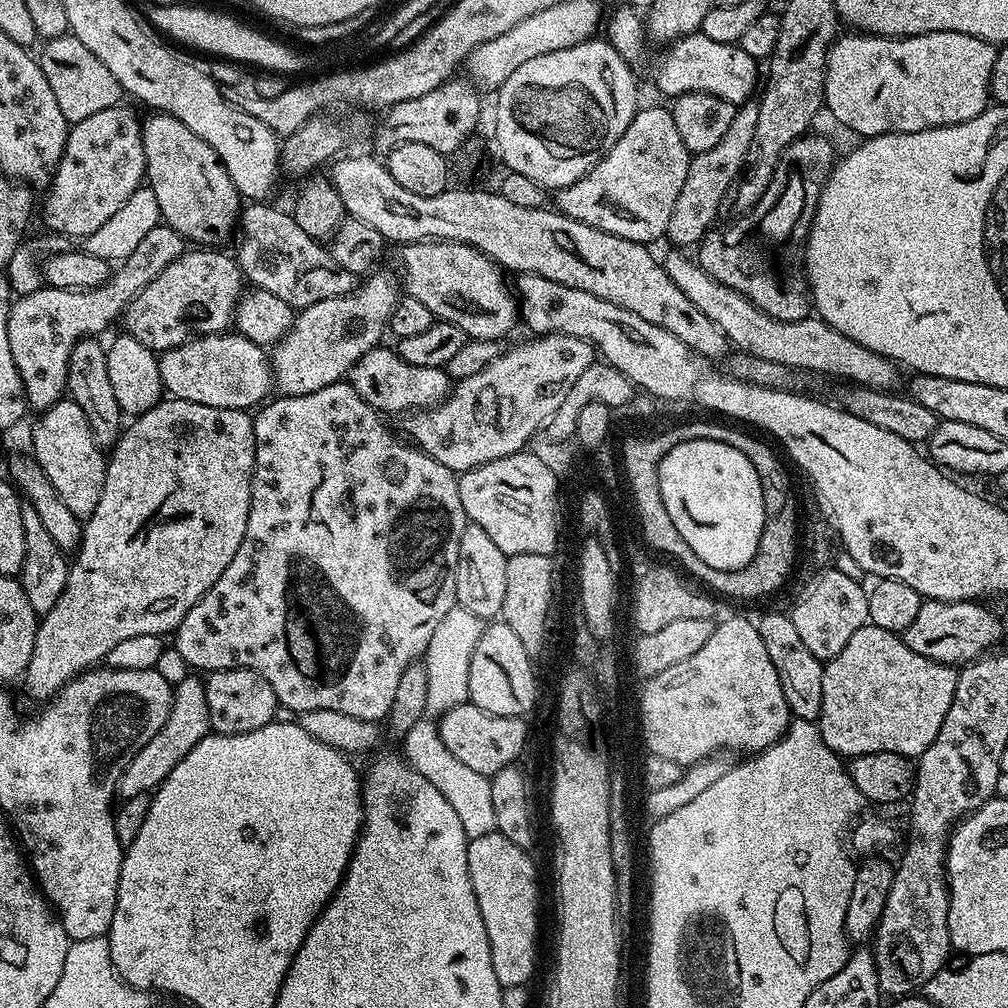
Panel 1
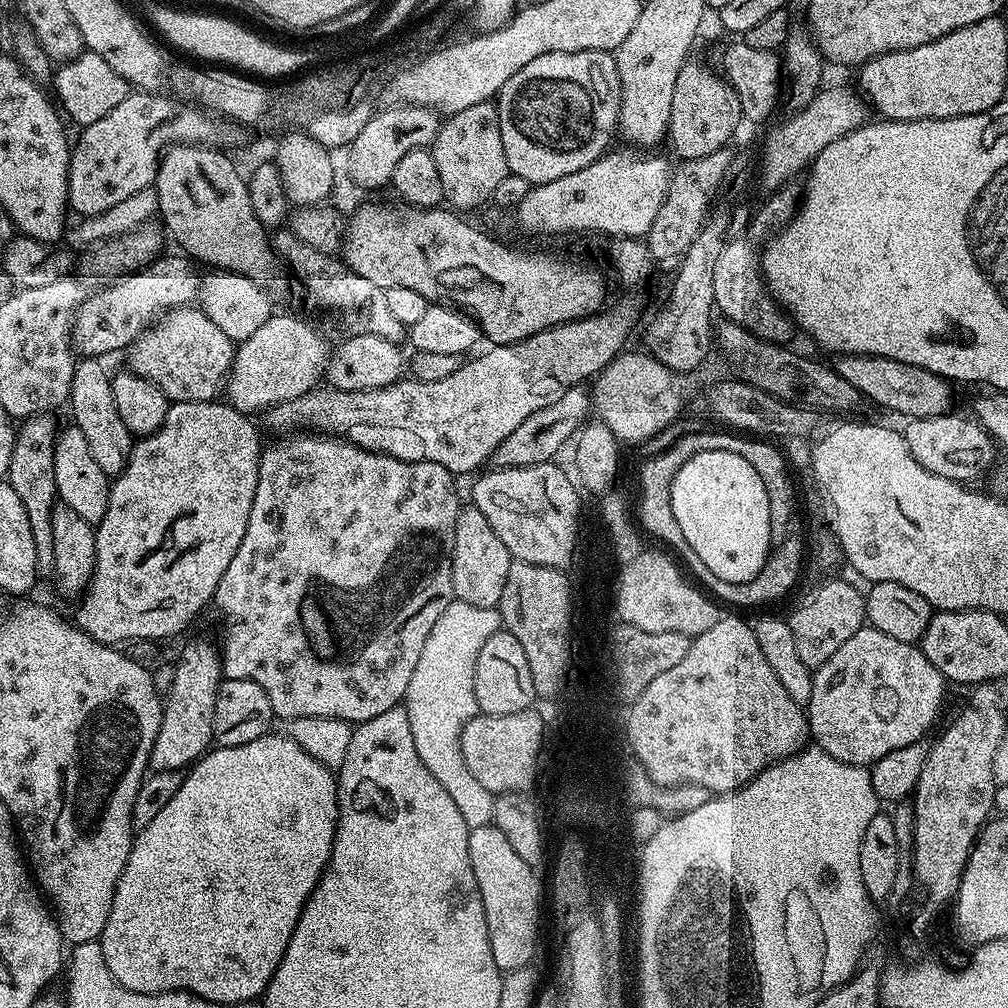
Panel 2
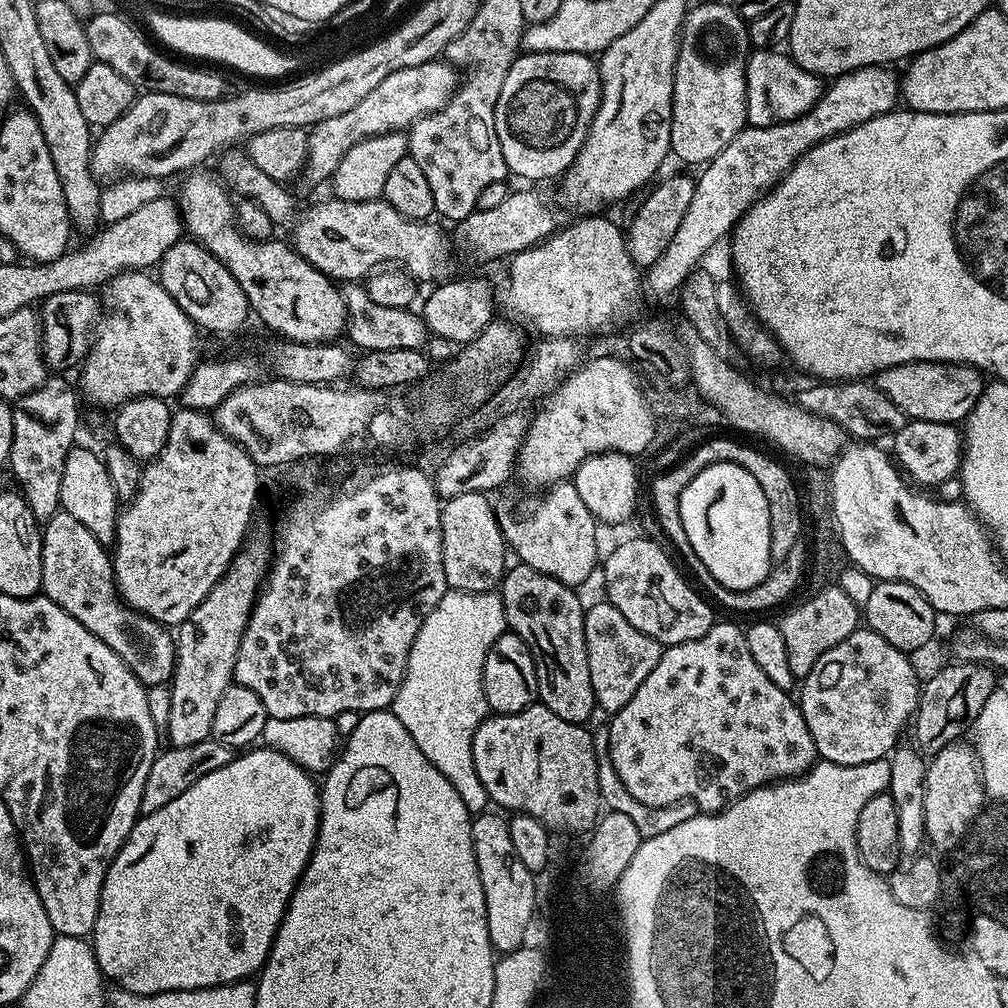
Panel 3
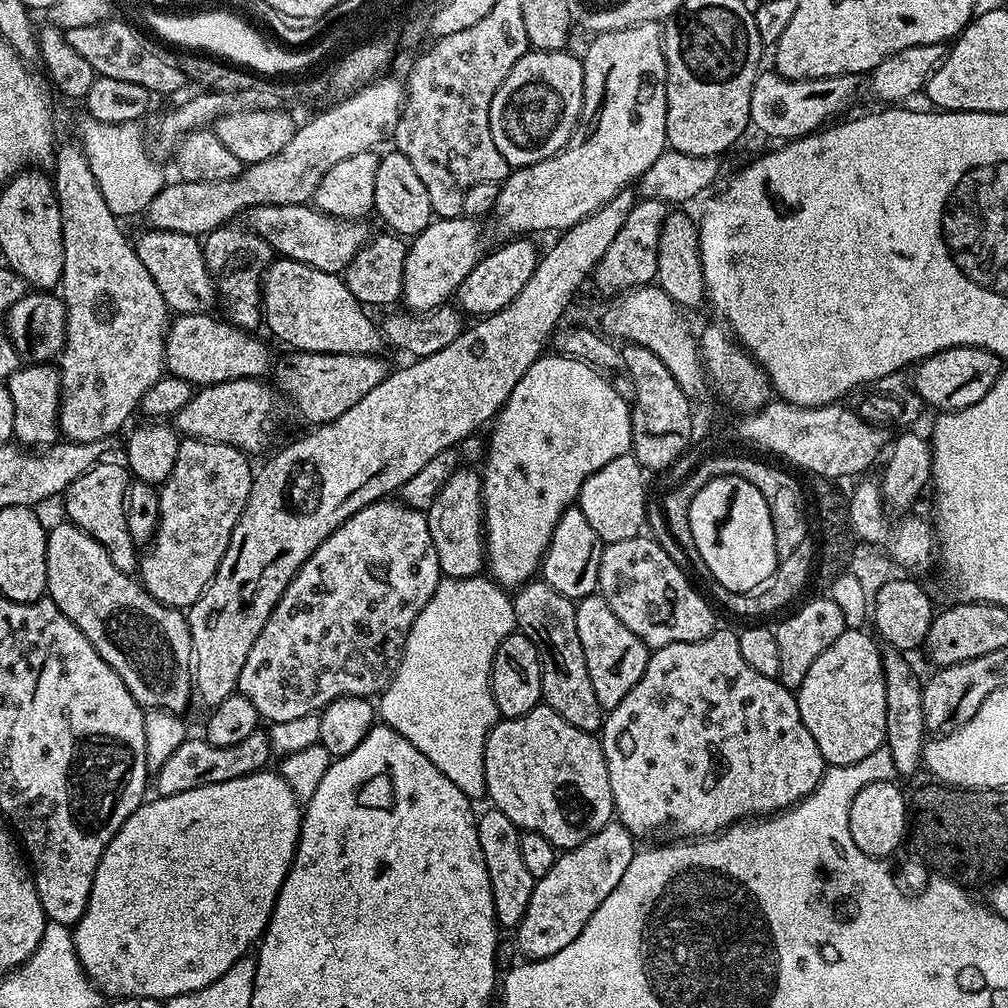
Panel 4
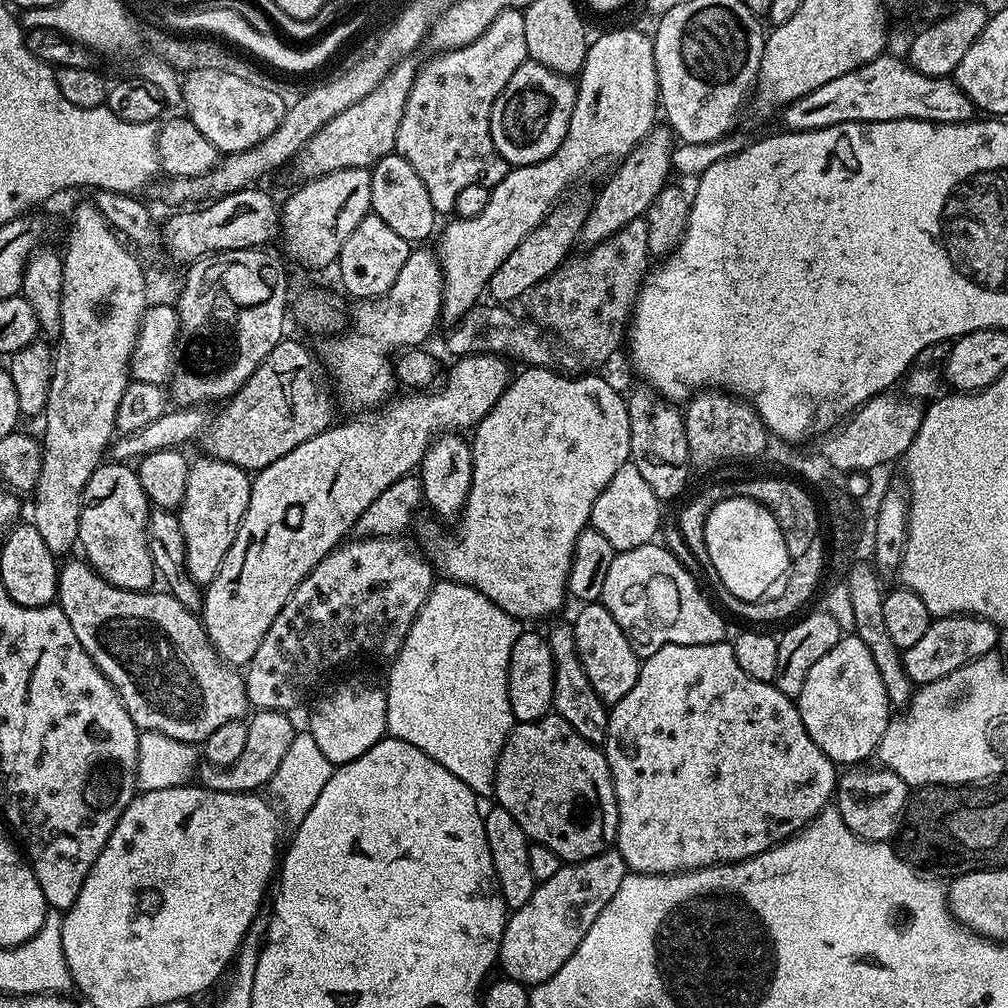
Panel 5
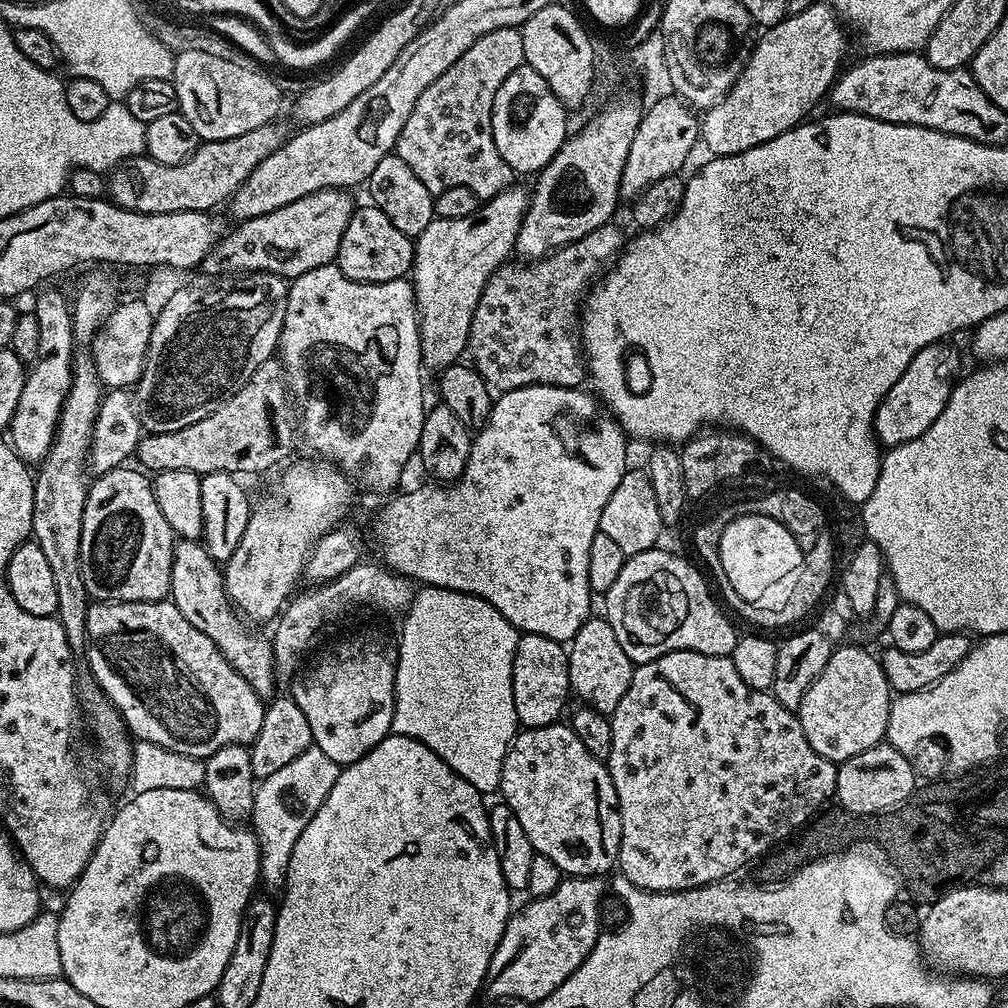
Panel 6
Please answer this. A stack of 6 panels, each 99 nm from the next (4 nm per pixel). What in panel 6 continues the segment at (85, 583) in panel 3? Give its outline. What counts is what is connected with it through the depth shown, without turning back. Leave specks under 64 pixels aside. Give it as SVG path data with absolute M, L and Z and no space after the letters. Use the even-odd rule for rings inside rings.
M171 599L155 600L154 602L89 603L84 639L86 653L88 652L88 668L92 671L91 679L103 690L106 699L120 712L120 717L124 719L124 727L136 740L154 742L154 746L166 746L166 750L174 750L178 754L186 754L204 760L210 754L214 754L214 750L222 750L222 746L231 744L248 746L251 745L254 738L258 738L258 730L262 728L262 718L266 707L265 701L258 694L254 694L254 690L250 690L250 682L246 682L246 678L242 678L242 674L238 674L238 670L234 670L234 666L230 666L230 662L226 662L226 658L218 650L218 646L214 646L214 642L210 642L210 638L206 638L206 634L202 634L202 630L198 630L198 626L190 626L190 622L186 622L186 618L182 618L182 610L178 610L178 606L174 606Z

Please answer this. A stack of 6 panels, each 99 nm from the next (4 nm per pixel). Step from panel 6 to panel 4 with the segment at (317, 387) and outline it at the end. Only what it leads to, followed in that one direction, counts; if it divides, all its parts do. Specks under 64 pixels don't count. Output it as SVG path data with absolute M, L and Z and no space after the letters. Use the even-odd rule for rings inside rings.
M463 215L449 220L433 219L417 236L411 237L407 245L404 267L404 295L402 304L413 313L428 313L447 305L455 297L460 284L474 270L479 260L484 259L484 232L477 221Z

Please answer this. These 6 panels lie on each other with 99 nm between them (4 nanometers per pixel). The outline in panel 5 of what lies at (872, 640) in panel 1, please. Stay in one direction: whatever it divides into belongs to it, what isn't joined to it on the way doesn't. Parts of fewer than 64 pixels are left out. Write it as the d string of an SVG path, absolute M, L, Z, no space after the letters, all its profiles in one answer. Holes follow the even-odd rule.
M848 634L836 643L834 650L822 654L822 658L810 666L806 682L802 682L798 707L810 738L833 764L856 766L867 761L864 759L875 753L886 730L890 705L886 686L882 686L882 674L878 674L878 666L874 666L874 657L866 650L866 642Z

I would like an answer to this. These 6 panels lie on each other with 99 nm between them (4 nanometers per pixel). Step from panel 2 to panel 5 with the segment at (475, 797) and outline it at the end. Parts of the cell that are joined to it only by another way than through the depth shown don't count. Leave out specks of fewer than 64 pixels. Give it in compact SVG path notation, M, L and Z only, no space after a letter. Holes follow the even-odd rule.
M440 578L433 583L422 610L416 615L410 630L406 634L406 642L400 648L400 655L391 661L392 669L388 672L388 684L386 683L388 693L387 735L394 740L410 742L410 746L418 746L418 750L430 754L430 758L434 758L434 762L446 766L446 770L450 770L450 774L462 778L462 782L466 782L466 786L470 786L470 790L480 798L491 797L495 793L496 763L514 723L510 710L510 694L508 693L508 663L510 662L510 650L514 650L514 642L520 636L521 631L521 621L515 620L510 614L506 614L506 610L502 610L494 602L490 602L490 598L486 598L478 590L460 584L457 580Z

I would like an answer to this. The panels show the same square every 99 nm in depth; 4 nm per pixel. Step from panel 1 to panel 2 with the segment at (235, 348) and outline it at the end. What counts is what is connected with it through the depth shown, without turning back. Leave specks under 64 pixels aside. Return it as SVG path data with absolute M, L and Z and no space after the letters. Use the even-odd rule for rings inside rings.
M185 306L172 308L169 312L163 313L128 345L127 367L139 376L154 382L154 386L158 386L168 395L169 401L216 400L219 392L221 395L228 379L228 372L232 368L233 351L234 342L222 332L221 327L216 326L199 307Z

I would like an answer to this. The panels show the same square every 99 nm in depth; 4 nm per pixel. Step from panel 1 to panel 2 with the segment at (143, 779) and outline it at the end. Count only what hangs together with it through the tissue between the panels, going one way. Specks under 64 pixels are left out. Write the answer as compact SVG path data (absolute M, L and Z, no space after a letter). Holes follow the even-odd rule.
M192 640L174 660L174 682L163 701L164 713L148 763L155 771L184 770L196 763L213 743L214 702L222 679L222 661L217 645L208 640Z

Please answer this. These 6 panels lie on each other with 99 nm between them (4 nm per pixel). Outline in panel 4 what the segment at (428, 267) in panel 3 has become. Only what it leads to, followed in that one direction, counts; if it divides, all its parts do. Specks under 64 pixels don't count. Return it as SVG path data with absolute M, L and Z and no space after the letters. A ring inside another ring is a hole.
M258 204L247 216L247 227L257 232L271 246L273 253L279 254L285 260L297 260L323 272L343 273L354 254L358 254L360 247L370 239L367 223L340 220L308 204Z

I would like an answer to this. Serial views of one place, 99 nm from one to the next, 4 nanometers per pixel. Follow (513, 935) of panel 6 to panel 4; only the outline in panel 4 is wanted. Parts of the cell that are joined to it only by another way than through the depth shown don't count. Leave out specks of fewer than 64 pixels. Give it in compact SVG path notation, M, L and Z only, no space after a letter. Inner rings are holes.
M619 822L607 824L594 838L582 842L582 846L561 851L550 873L533 883L530 904L526 914L517 924L514 935L521 952L527 959L541 960L552 957L558 950L566 950L578 934L590 922L590 914L610 898L610 894L622 882L626 866L635 858L637 841Z

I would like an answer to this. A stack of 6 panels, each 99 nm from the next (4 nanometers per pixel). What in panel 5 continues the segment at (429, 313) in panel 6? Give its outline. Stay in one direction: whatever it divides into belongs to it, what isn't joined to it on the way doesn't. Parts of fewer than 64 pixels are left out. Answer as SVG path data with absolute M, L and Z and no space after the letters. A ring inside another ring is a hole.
M616 28L613 32L604 32L597 40L593 39L588 45L588 53L584 59L584 65L580 68L578 73L578 87L576 89L576 101L574 102L574 114L570 114L570 126L566 130L566 138L562 138L562 146L558 146L558 150L554 150L554 154L550 154L550 158L542 158L542 162L534 162L533 164L522 164L513 167L507 174L506 178L502 178L502 182L491 185L490 188L490 202L486 202L486 210L482 210L482 214L478 214L478 218L466 218L461 220L459 218L453 219L453 224L448 224L439 233L440 241L434 245L436 259L440 262L440 272L444 275L444 289L442 290L442 302L440 303L441 317L448 322L457 322L464 318L468 311L476 304L481 303L482 297L485 295L486 289L494 270L498 270L498 266L502 266L502 262L506 262L506 258L510 258L510 254L518 246L518 242L522 242L522 238L526 238L526 234L538 227L541 222L548 216L561 199L559 197L567 190L571 184L576 184L584 175L587 174L591 168L599 166L603 160L612 160L611 162L619 162L624 157L629 156L630 153L640 145L644 139L647 138L649 132L652 131L654 125L658 120L658 105L660 103L660 87L658 86L658 74L656 73L656 63L654 62L654 50L652 49L653 37L648 36L644 32L639 32L636 28Z

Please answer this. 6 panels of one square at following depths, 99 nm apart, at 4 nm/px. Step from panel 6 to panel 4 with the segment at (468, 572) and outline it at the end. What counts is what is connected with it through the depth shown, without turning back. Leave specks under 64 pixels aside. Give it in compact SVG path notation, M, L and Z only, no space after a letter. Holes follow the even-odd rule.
M545 354L534 361L522 378L518 378L518 386L514 386L510 398L496 413L491 425L492 437L486 440L482 479L486 568L491 579L501 588L515 590L541 571L554 530L565 510L579 501L586 478L602 470L606 462L614 462L614 458L631 453L630 404L627 399L620 397L615 386L608 376L580 360L559 354Z

